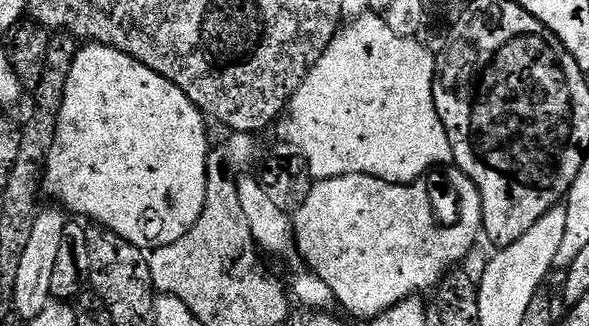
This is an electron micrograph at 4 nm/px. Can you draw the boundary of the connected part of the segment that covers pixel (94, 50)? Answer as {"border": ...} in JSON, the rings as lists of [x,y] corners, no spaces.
{"border":[[[89,42],[81,45],[74,56],[74,68],[70,68],[70,80],[66,82],[66,92],[62,96],[62,108],[58,116],[58,128],[54,136],[54,144],[48,153],[48,162],[44,166],[43,189],[52,198],[57,198],[59,205],[69,215],[89,218],[89,223],[104,226],[110,232],[122,236],[139,250],[151,252],[166,244],[174,244],[181,236],[186,236],[194,224],[198,224],[198,216],[202,216],[202,208],[206,204],[206,178],[208,176],[208,130],[204,127],[205,115],[189,98],[170,80],[166,80],[158,72],[146,68],[138,60],[117,50],[115,46],[104,46],[100,42]]]}

